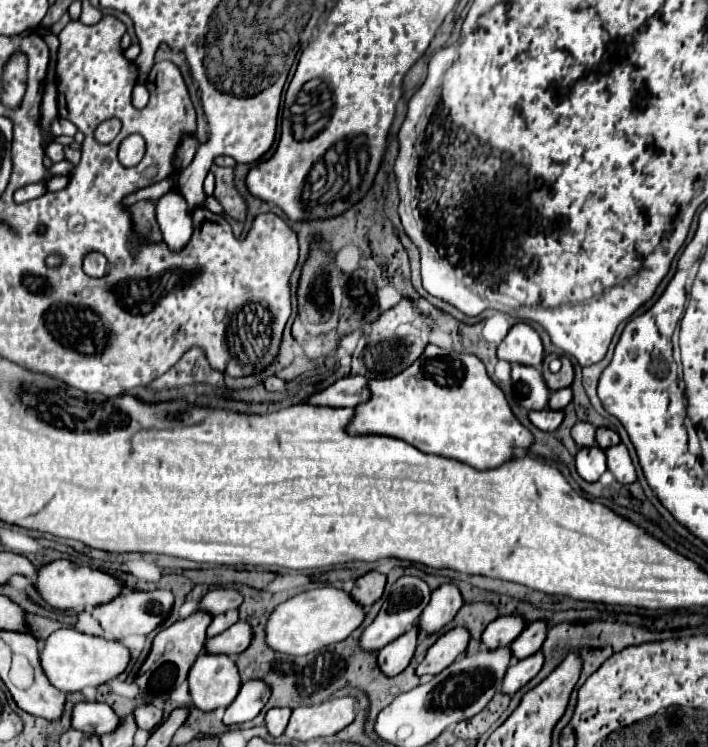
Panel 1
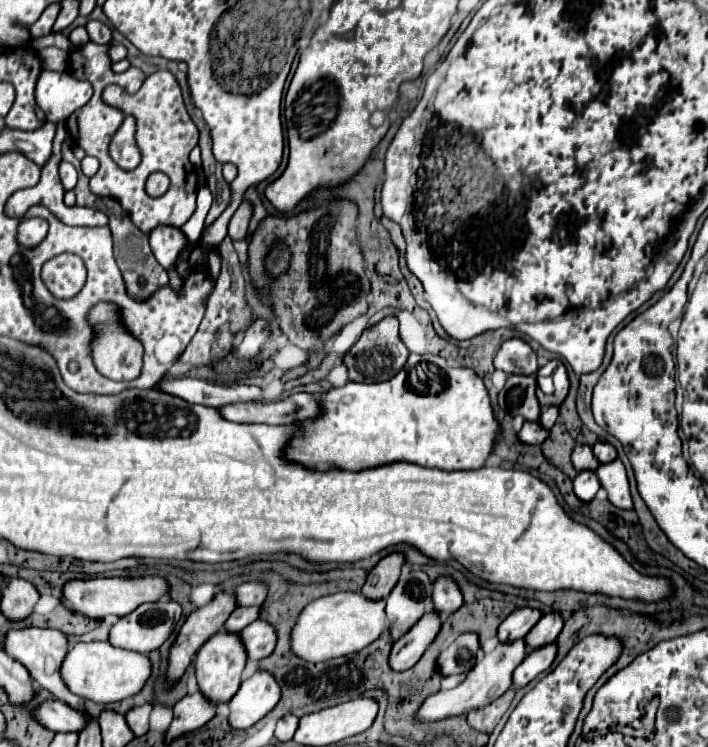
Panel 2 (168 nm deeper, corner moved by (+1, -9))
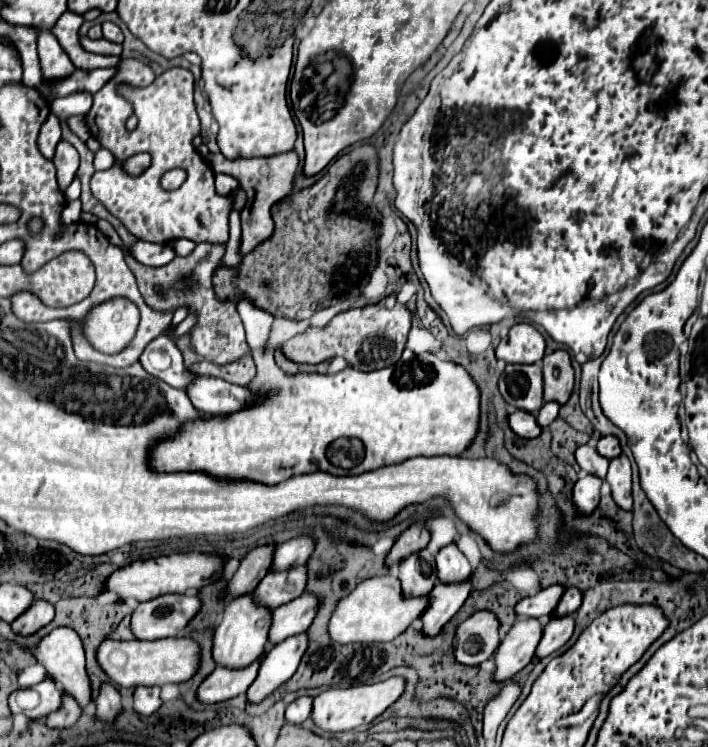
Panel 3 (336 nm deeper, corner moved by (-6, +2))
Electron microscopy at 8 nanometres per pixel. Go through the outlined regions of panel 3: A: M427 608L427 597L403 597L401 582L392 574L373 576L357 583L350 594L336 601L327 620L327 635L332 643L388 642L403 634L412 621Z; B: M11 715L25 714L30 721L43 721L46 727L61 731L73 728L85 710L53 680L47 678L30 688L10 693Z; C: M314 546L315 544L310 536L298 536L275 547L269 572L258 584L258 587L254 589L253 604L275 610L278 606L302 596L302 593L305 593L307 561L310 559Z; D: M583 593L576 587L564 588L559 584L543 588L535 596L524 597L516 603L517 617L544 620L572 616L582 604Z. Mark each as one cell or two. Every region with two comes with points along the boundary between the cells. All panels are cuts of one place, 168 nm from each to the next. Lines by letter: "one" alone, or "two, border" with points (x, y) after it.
A: one
B: two, border (63, 693), (60, 707), (42, 720)
C: two, border (306, 565), (302, 564), (296, 567), (269, 571)
D: two, border (565, 589), (557, 603), (548, 617)

